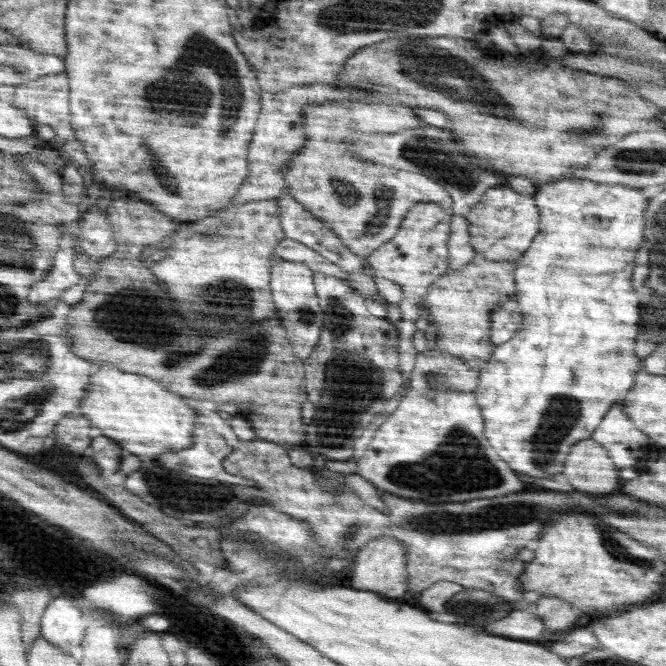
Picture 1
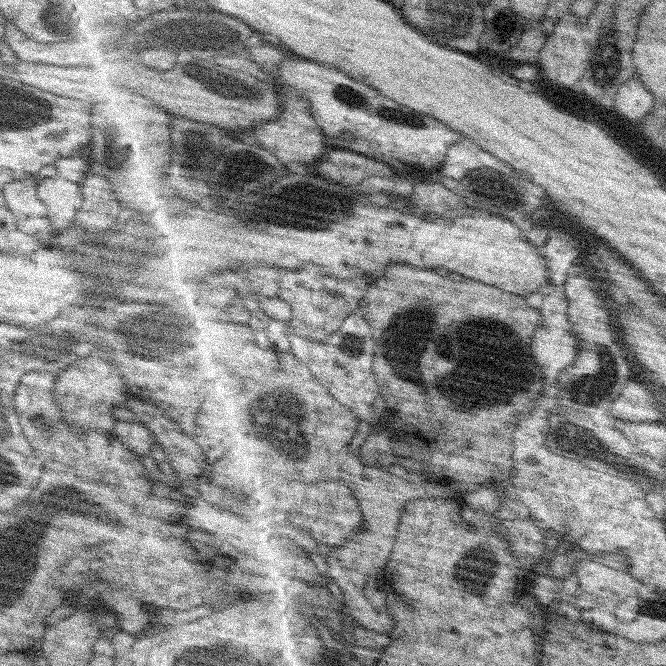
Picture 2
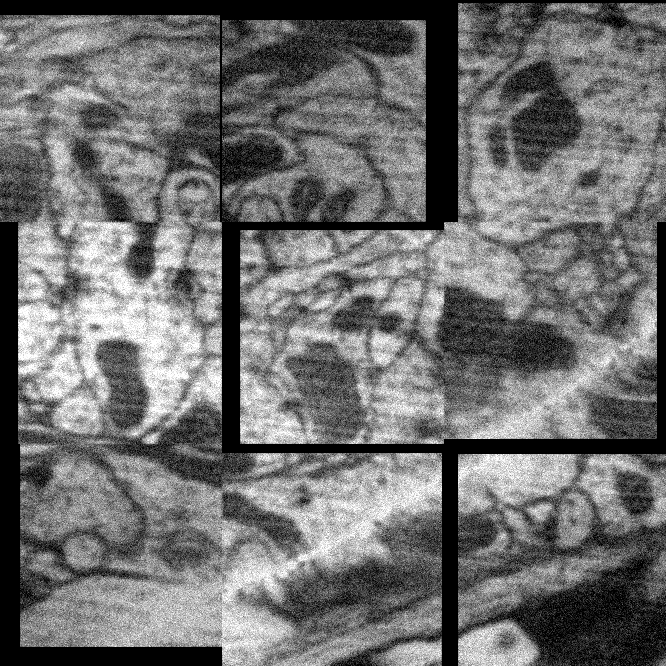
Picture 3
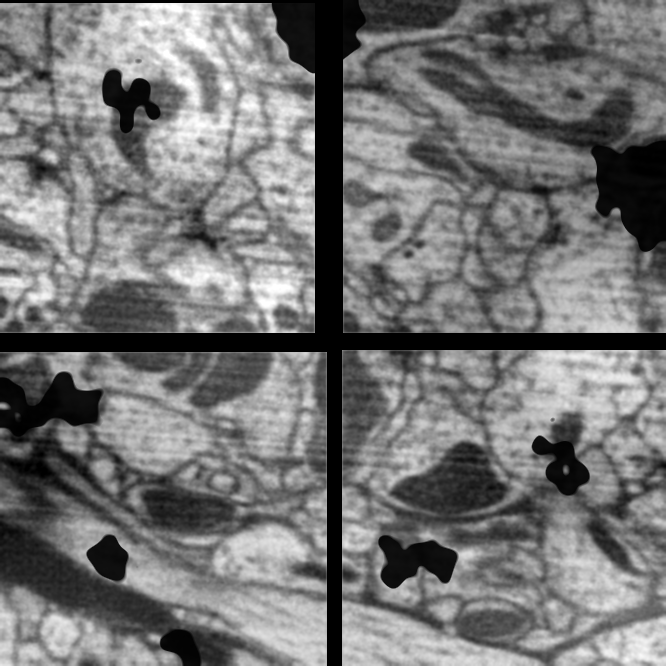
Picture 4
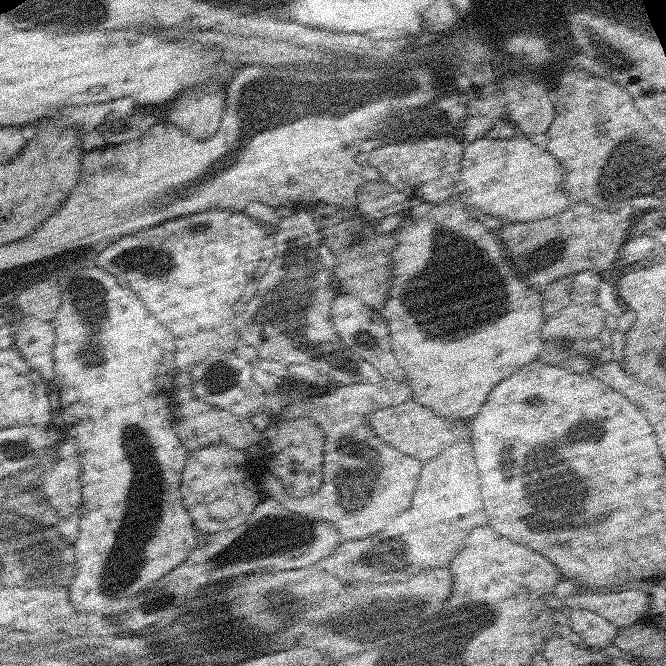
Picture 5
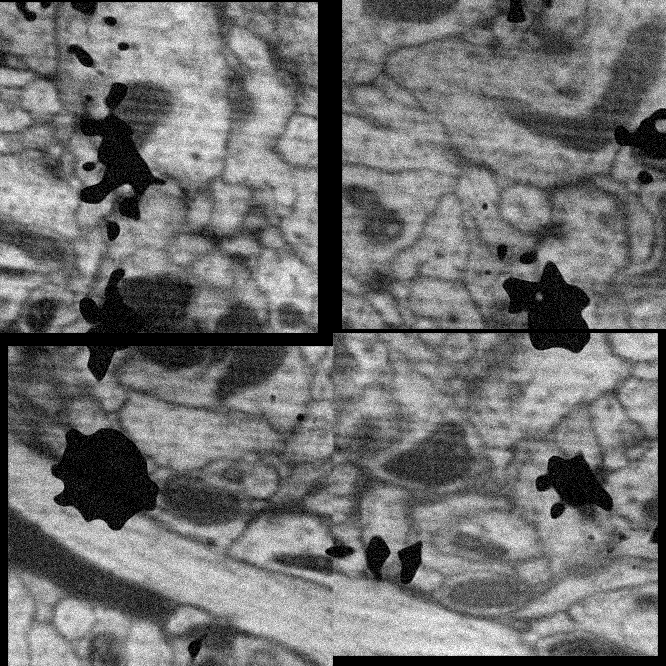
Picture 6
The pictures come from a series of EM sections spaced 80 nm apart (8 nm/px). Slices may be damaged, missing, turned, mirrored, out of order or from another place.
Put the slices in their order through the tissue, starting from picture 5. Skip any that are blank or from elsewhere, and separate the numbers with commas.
5, 3, 1, 4, 6, 2

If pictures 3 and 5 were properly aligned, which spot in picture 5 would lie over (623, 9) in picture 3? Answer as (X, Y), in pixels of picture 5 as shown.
(661, 590)

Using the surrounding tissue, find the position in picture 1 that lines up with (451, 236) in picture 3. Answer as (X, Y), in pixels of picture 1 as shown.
(233, 227)

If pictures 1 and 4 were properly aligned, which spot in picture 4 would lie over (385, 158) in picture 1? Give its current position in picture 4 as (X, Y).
(395, 158)

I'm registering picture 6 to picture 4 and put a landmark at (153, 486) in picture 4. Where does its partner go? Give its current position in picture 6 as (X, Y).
(166, 480)

